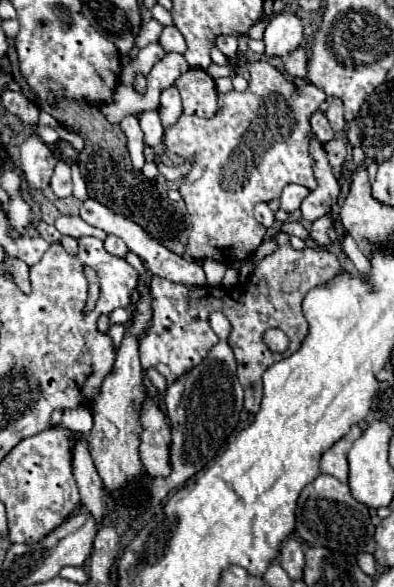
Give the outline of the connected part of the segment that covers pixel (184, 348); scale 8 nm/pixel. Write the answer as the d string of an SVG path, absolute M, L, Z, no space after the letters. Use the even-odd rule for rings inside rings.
M278 232L274 236L278 250L258 262L256 270L244 286L224 288L224 286L182 286L164 278L152 278L150 298L152 298L152 320L140 338L140 362L144 368L156 368L168 382L174 382L186 370L202 362L208 350L218 342L218 336L210 328L210 314L224 312L230 320L232 330L228 344L238 362L238 380L244 386L244 408L248 412L258 412L262 400L262 374L274 362L288 358L302 346L308 336L308 322L302 314L302 298L316 286L328 284L340 272L340 264L334 254L326 248L320 250L294 250L288 242L288 234ZM268 328L278 328L290 338L290 346L284 354L272 354L264 342L262 334Z

